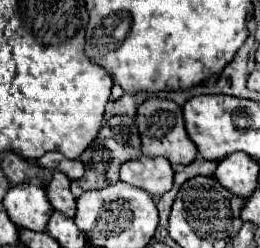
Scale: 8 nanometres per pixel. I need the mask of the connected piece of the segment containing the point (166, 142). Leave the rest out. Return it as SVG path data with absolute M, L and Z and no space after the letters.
M148 99L138 107L136 125L142 139L142 153L146 157L166 157L172 165L190 165L198 151L194 141L188 137L182 119L182 107L168 99Z

